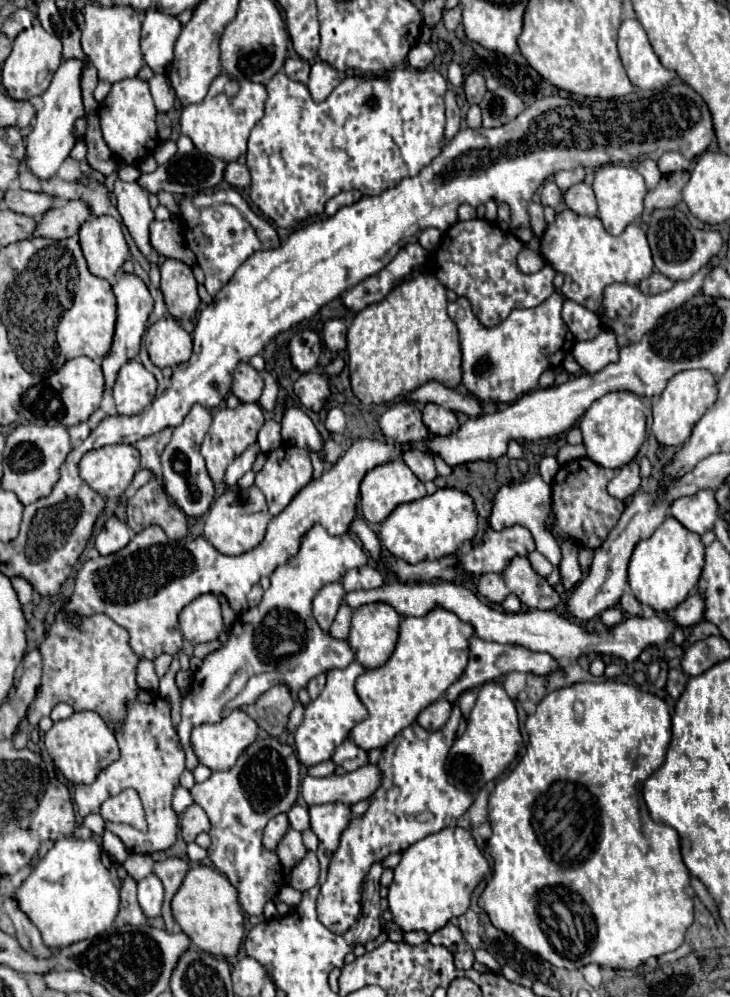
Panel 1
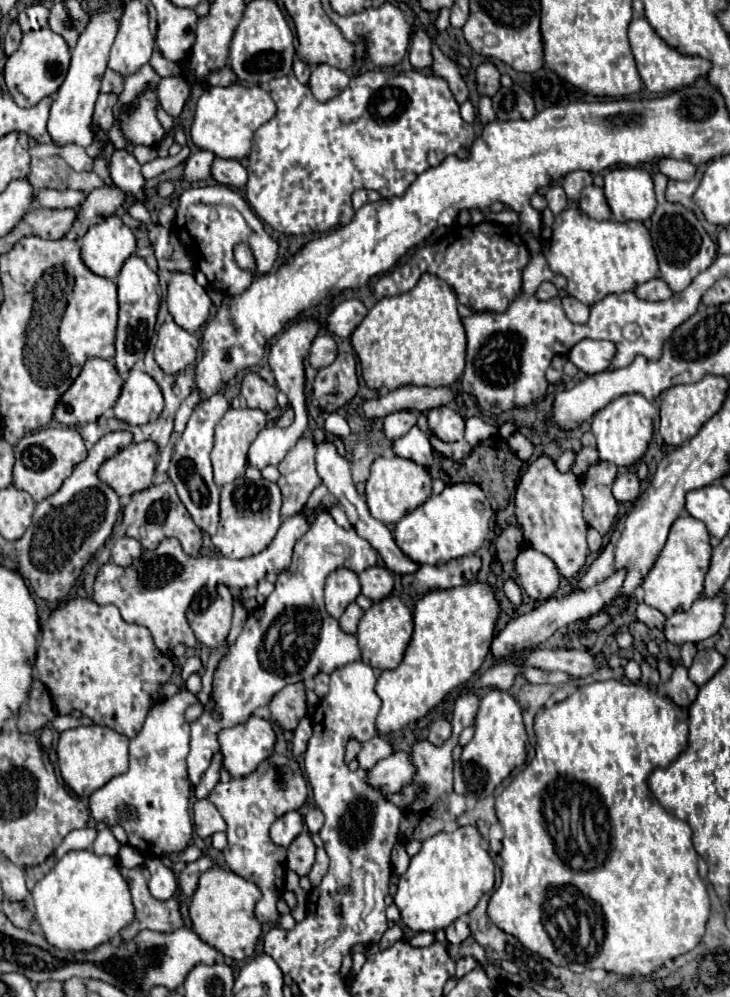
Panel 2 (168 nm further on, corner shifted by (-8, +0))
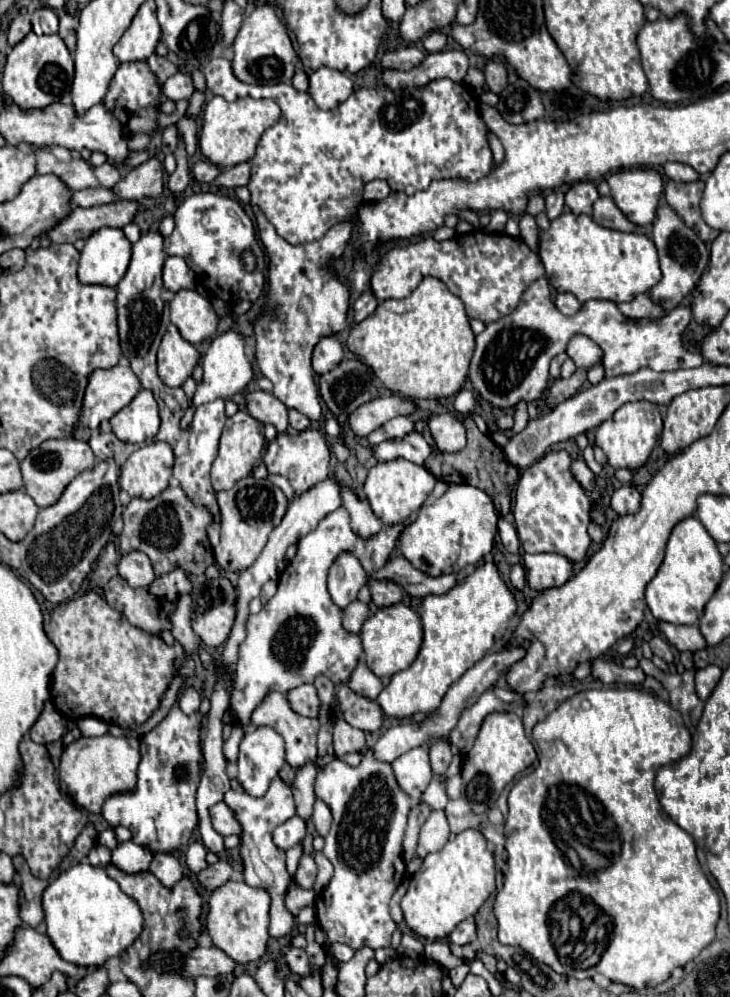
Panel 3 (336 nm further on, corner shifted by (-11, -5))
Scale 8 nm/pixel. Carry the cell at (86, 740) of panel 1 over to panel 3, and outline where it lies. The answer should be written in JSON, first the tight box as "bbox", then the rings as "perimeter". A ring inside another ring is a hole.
{"bbox":[59,734,139,814],"perimeter":[[[111,734],[99,738],[79,738],[63,750],[59,763],[60,789],[81,808],[99,814],[105,800],[113,794],[131,792],[137,784],[139,738],[115,738]]]}

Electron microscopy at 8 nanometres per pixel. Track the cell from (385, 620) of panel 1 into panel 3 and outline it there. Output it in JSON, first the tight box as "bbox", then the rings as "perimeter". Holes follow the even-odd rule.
{"bbox":[361,604,423,678],"perimeter":[[[405,604],[379,608],[363,624],[361,640],[363,640],[363,650],[365,650],[365,656],[367,656],[369,670],[379,678],[391,678],[399,670],[405,670],[407,666],[411,666],[411,662],[419,654],[421,642],[423,642],[421,618],[415,610],[411,610]]]}

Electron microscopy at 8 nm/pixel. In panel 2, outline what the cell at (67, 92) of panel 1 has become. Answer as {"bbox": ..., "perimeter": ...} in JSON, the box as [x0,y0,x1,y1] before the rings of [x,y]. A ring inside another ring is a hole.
{"bbox":[48,3,122,147],"perimeter":[[[118,3],[116,7],[108,5],[102,13],[92,15],[86,31],[78,39],[78,45],[71,50],[70,69],[64,83],[56,91],[56,97],[50,107],[50,119],[48,119],[48,133],[56,147],[66,147],[66,145],[88,147],[94,141],[92,113],[100,91],[100,79],[106,71],[108,53],[116,37],[116,29],[118,29],[116,19],[120,17],[120,11],[122,11],[122,3]]]}

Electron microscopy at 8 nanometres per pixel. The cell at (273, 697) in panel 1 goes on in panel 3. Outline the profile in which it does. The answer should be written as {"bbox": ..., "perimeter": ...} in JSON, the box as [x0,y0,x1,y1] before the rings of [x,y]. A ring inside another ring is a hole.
{"bbox":[287,684,319,716],"perimeter":[[[301,684],[287,692],[287,700],[291,708],[301,716],[317,716],[319,712],[319,698],[313,684]]]}

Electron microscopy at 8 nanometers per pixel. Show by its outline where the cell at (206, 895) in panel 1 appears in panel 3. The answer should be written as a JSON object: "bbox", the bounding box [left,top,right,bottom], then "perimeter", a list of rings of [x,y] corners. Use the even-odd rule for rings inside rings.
{"bbox":[207,880,271,964],"perimeter":[[[229,880],[209,898],[207,932],[213,938],[213,944],[239,964],[259,960],[267,952],[269,942],[269,904],[271,898],[263,888],[251,888],[241,880]]]}

